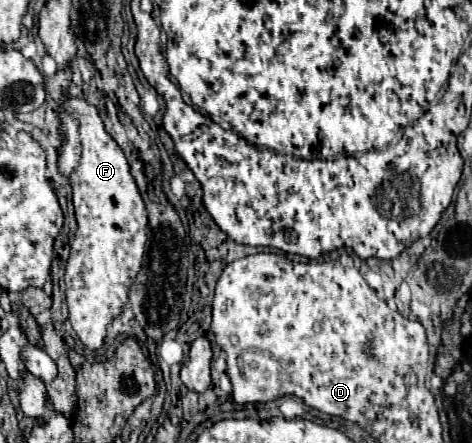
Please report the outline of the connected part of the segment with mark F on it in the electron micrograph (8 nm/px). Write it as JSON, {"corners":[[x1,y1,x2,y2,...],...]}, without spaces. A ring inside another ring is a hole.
{"corners":[[69,98,59,114,61,118,61,132,65,136,63,148,59,150,59,172,69,178,73,188,73,206,77,216,77,234,71,246,71,256,67,260,65,270,65,288,67,288,67,306,69,306,69,320,79,336,79,340,89,350,99,350,103,346,107,326,111,320,123,314,127,306,127,294,135,276,141,268,145,242,147,242,147,210,135,178,129,172,127,158,117,142,105,132,103,120,95,106,87,104,83,98]]}

